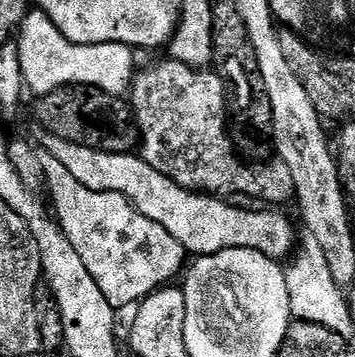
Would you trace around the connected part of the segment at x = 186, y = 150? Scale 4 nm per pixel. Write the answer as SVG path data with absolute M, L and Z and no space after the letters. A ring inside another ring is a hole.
M166 58L163 64L158 64L155 68L150 69L148 72L139 71L132 81L132 87L128 92L128 100L134 110L134 118L138 122L138 131L140 133L140 156L148 162L148 166L152 166L160 174L164 174L170 180L175 182L182 188L188 188L192 192L199 194L209 194L219 198L238 198L234 196L255 196L258 200L263 200L263 205L266 206L282 206L278 204L286 204L295 199L295 191L292 180L292 173L288 170L288 166L281 162L275 164L242 164L242 160L237 156L239 153L236 151L236 145L232 139L231 129L226 126L226 90L228 94L227 81L221 80L220 77L214 73L214 70L203 70L201 68L189 68L187 64L176 62L172 58Z

